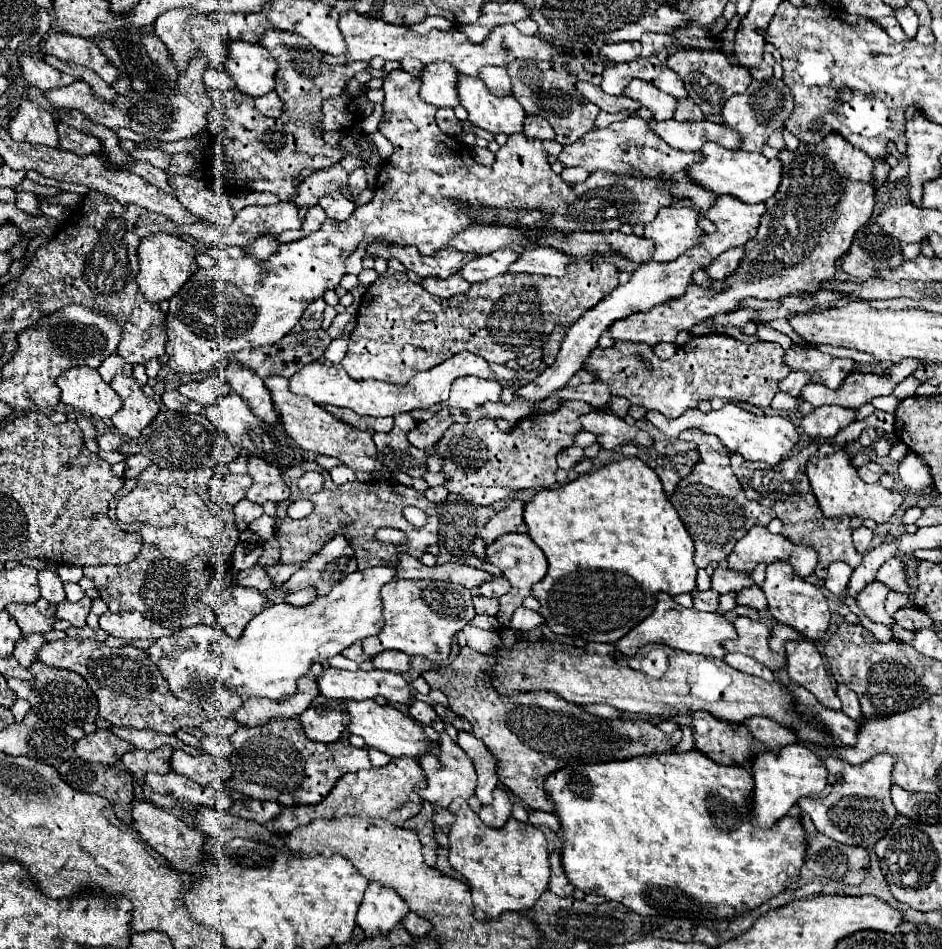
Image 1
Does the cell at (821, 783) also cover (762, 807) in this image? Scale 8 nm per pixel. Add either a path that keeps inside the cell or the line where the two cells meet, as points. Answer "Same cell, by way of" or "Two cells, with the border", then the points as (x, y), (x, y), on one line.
Same cell, by way of (786, 801)

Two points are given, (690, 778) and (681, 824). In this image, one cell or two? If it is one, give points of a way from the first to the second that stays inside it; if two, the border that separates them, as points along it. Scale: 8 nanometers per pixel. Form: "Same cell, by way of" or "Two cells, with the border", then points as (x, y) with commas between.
Same cell, by way of (684, 801)

